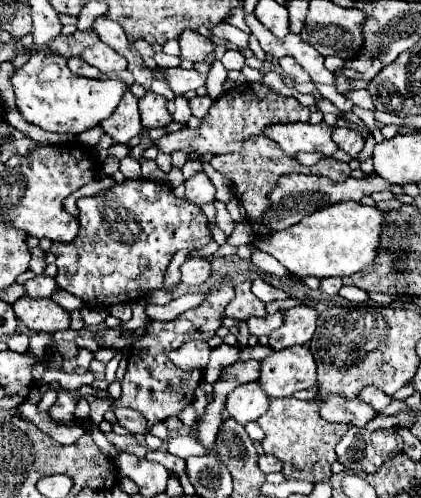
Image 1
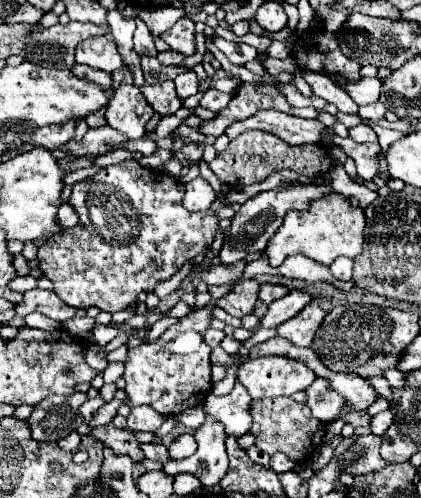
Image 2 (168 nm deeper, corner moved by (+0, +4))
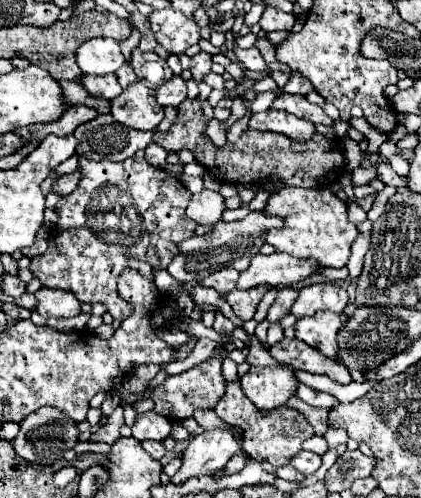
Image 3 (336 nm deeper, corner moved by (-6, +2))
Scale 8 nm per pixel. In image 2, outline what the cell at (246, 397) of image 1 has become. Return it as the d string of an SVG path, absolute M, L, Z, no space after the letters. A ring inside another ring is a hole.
M236 381L234 389L228 395L208 395L208 399L204 401L204 411L224 425L226 435L242 437L250 431L252 425L250 401L252 397L248 395L248 391Z

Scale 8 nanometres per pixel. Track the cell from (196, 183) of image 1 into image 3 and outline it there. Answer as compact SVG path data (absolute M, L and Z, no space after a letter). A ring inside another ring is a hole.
M202 189L200 193L192 195L192 201L188 203L186 215L194 219L198 225L214 225L222 219L226 205L224 197L218 191Z

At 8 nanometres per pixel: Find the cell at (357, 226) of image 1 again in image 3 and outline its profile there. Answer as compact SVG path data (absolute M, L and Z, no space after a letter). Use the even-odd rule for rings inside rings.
M282 187L280 193L270 195L266 211L286 217L286 225L282 229L270 229L266 233L266 243L274 245L276 251L290 253L298 259L314 259L324 267L344 267L350 257L352 243L360 235L358 227L348 219L346 207L346 201L338 199L324 187Z

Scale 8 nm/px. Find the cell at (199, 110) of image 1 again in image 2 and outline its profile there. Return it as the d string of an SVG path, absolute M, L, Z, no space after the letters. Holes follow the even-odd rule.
M208 89L208 91L204 93L202 101L200 101L200 107L206 107L206 109L218 113L218 111L222 111L222 109L228 105L230 99L232 99L232 97L226 95L226 93L220 93L220 91L216 91L216 89Z

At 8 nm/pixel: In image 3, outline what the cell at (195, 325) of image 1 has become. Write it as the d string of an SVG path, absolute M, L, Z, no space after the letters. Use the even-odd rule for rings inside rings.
M212 355L208 361L198 363L196 367L180 373L180 375L170 375L166 381L158 387L148 387L146 389L154 401L154 411L168 417L170 421L182 421L192 417L194 409L214 409L218 399L226 391L226 379L222 375L222 357Z

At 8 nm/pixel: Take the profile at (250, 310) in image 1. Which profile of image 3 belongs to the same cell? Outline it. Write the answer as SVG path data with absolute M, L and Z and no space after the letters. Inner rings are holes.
M252 287L250 291L238 291L238 289L234 289L234 291L230 291L226 295L226 301L228 301L228 305L232 307L232 311L236 313L238 319L248 321L248 319L254 317L258 303L260 303L260 299L264 297L264 293L268 289L270 287Z

